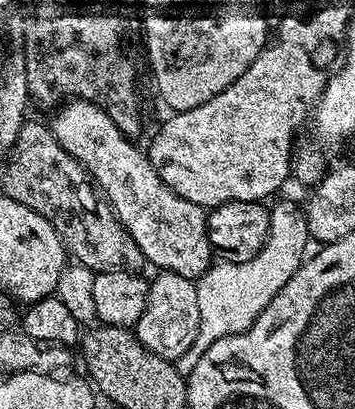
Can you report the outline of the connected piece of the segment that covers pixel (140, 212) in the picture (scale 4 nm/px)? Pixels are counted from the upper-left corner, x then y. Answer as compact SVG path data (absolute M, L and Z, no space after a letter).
M69 100L55 110L56 118L50 121L53 139L78 162L92 178L99 194L108 202L121 227L130 235L149 266L157 265L160 271L177 273L183 277L198 278L214 261L214 250L208 238L208 210L198 203L190 203L179 197L156 174L156 168L148 160L143 148L132 145L124 132L116 126L104 111L89 101Z

